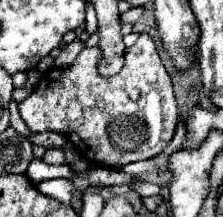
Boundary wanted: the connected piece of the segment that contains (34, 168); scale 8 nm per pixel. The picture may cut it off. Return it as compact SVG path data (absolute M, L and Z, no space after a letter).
M32 157L30 167L28 167L28 177L38 183L38 181L48 181L48 179L56 179L56 177L70 177L70 169L68 165L48 165L44 163L40 157Z

